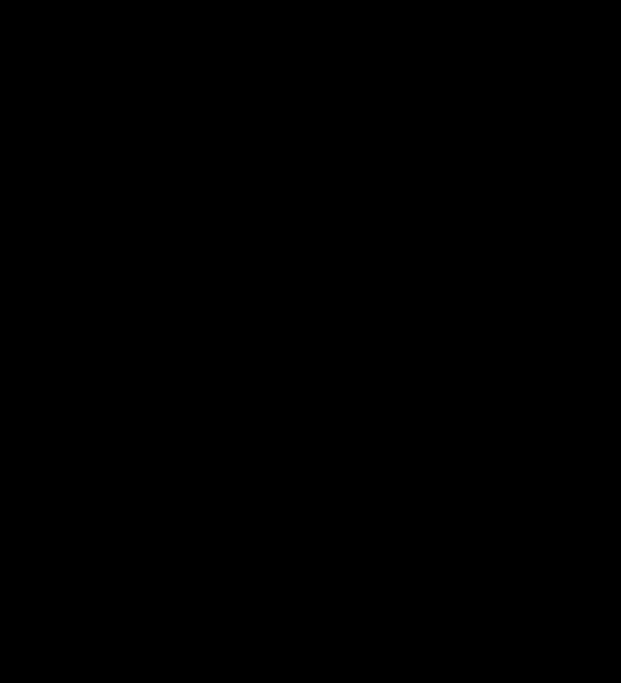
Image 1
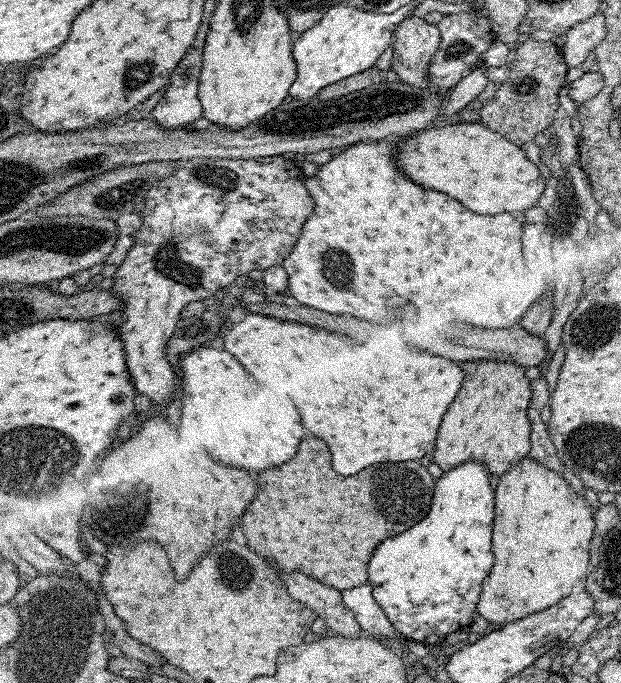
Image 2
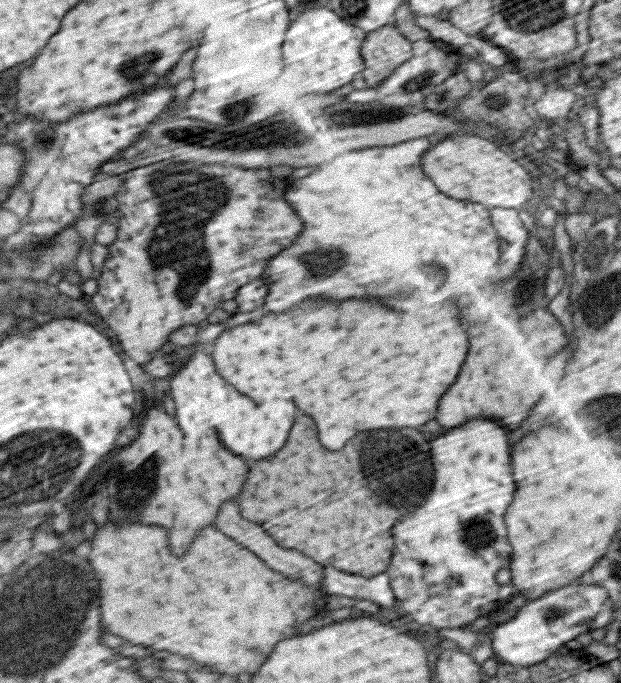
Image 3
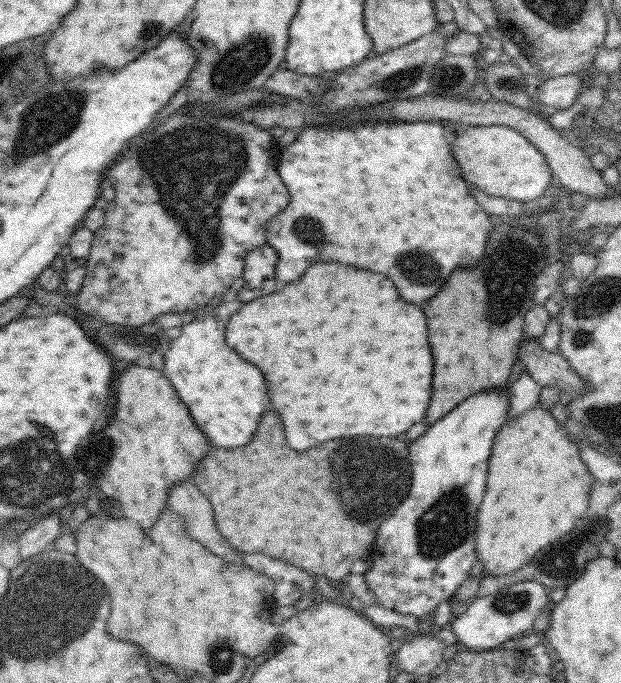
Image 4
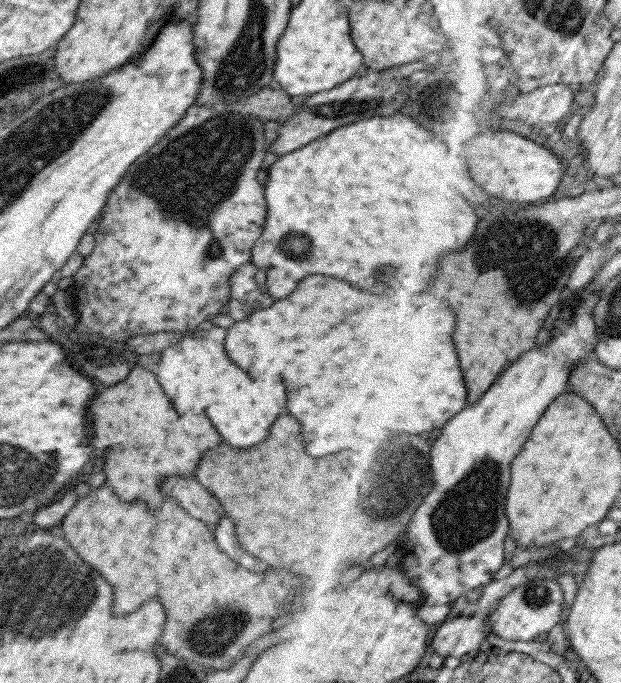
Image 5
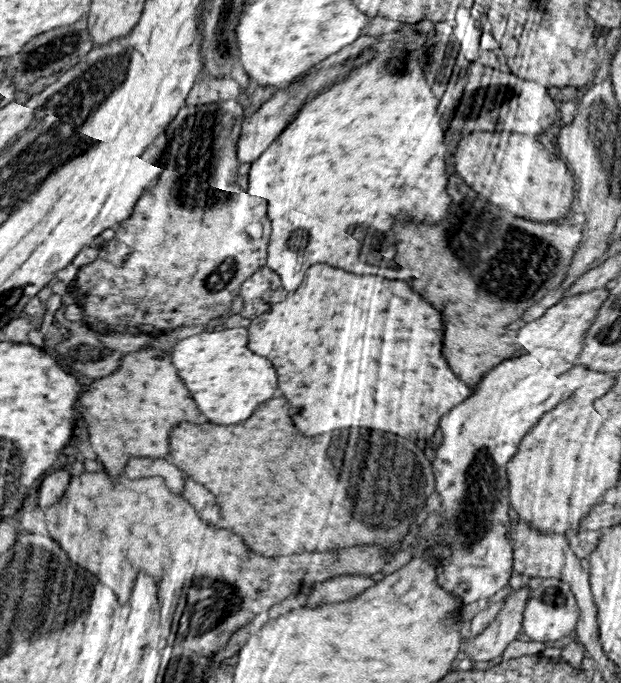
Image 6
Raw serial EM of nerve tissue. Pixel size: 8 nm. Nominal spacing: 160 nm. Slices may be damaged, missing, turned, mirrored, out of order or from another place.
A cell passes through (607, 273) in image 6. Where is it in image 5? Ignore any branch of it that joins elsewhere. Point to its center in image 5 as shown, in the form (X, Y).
(588, 263)

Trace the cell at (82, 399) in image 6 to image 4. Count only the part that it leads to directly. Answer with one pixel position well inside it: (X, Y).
(151, 443)

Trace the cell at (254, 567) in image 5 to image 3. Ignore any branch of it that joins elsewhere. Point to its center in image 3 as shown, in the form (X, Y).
(378, 590)

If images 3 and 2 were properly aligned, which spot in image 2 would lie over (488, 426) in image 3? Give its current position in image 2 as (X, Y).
(481, 446)

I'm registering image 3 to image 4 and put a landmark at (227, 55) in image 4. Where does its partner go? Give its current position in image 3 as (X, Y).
(232, 83)

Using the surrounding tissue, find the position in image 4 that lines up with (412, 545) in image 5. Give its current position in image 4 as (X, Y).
(386, 549)

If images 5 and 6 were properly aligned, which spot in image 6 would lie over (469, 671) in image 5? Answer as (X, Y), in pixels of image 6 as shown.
(492, 682)

